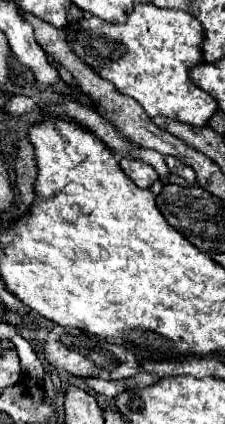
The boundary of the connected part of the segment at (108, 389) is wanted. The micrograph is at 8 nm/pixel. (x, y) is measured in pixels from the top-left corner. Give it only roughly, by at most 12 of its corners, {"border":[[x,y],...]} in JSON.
{"border":[[81,378],[87,388],[115,398],[125,390],[125,382],[101,378]]}

